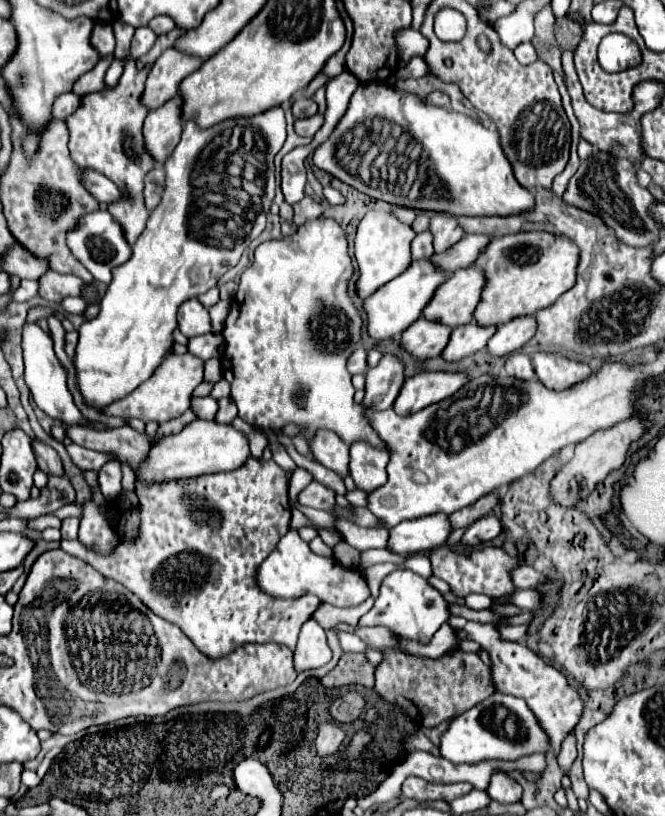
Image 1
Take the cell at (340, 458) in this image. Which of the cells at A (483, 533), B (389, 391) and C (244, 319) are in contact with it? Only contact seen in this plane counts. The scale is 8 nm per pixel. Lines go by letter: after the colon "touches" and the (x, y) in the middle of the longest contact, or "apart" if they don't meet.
A: apart
B: apart
C: touches (334, 432)

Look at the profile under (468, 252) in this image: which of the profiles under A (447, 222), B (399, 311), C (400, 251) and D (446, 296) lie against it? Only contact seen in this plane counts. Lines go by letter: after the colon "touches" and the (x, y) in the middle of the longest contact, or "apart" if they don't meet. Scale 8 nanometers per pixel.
A: touches (449, 246)
B: touches (438, 267)
C: apart
D: touches (459, 268)

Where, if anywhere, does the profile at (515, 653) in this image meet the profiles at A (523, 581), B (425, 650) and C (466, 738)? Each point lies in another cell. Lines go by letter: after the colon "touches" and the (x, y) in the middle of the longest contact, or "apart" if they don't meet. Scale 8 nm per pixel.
A: apart
B: touches (462, 637)
C: touches (532, 712)

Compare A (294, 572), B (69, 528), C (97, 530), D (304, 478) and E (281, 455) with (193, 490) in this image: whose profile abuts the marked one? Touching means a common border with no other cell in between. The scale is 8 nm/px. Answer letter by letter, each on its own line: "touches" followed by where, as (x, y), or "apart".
A: touches (275, 596)
B: touches (69, 539)
C: touches (96, 551)
D: touches (287, 494)
E: touches (279, 465)

